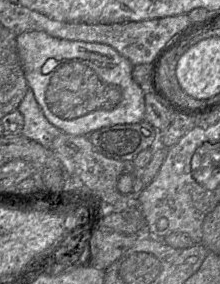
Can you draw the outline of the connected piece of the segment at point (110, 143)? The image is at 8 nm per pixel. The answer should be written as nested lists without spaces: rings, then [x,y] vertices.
[[[143,120],[139,123],[103,127],[91,132],[88,137],[105,156],[132,161],[142,150],[158,144],[159,131]]]

